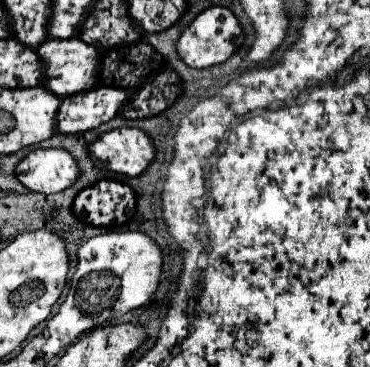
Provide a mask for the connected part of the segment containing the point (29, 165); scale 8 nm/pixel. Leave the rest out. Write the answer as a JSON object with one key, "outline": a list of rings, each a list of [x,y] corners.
{"outline":[[[38,148],[16,166],[16,176],[32,192],[56,194],[80,178],[80,166],[62,148]]]}

